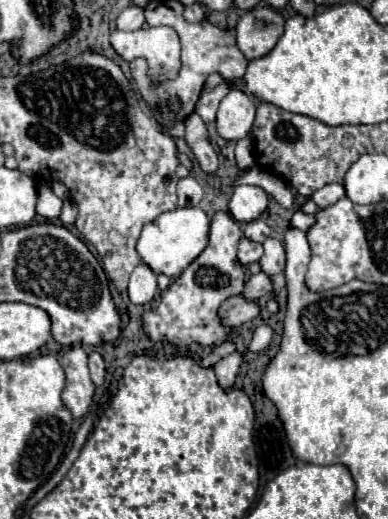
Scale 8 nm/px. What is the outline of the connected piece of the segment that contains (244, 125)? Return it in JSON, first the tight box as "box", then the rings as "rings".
{"box":[216,88,256,140],"rings":[[[232,88],[218,108],[216,130],[224,140],[242,140],[254,124],[256,106],[248,94]]]}

